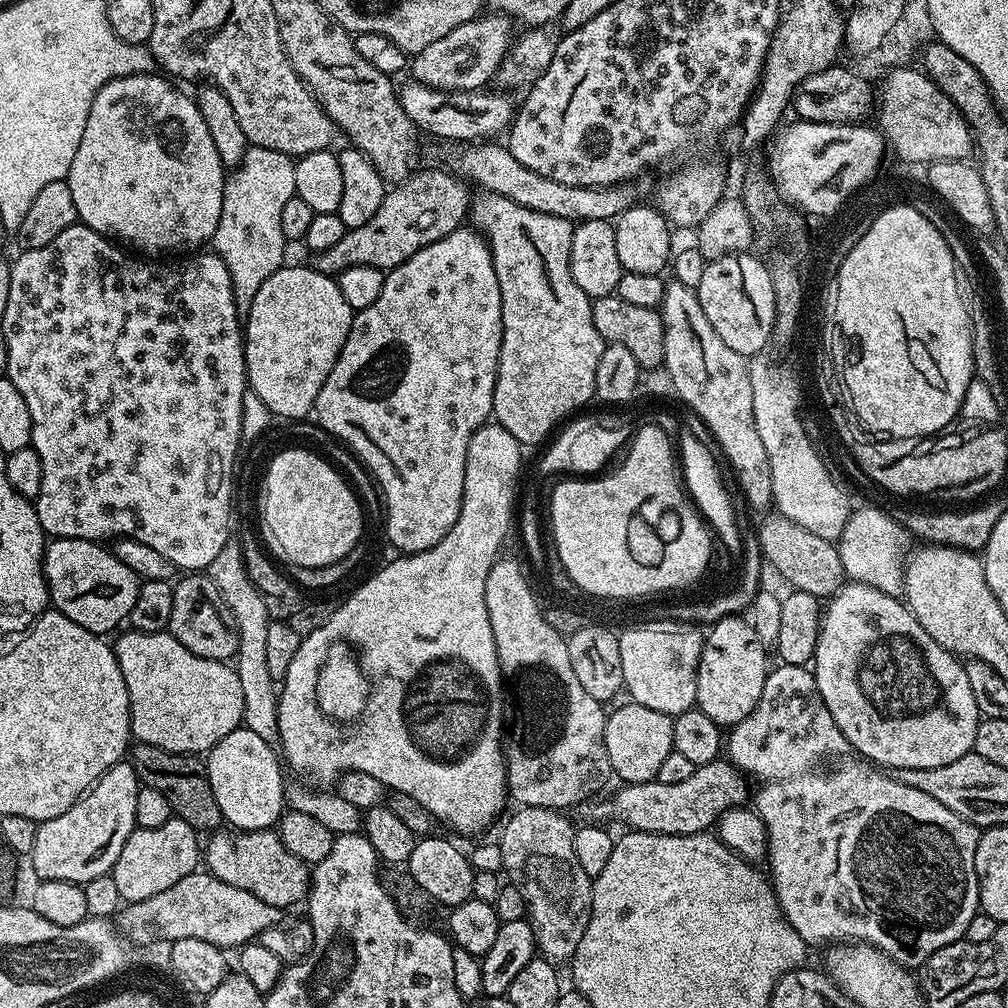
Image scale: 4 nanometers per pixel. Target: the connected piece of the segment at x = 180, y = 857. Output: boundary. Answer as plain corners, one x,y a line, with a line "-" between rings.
173,818
162,826
136,827
130,834
130,838
126,838
126,844
122,846
122,851
110,874
116,882
121,901
132,904
142,902
143,899
150,899
154,897
154,894
162,894
162,890
170,890
170,886
174,886
174,882
182,882
182,878
186,878
186,874
197,871
201,860
202,840
196,829
191,828
185,820

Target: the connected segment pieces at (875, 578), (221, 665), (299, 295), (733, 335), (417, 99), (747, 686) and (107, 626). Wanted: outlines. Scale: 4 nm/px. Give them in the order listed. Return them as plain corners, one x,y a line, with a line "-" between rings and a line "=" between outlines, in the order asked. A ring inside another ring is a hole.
862,506
849,513
842,534
836,541
845,575
855,583
866,583
883,593
899,597
904,591
902,529
891,515
874,506
=
167,630
127,631
115,637
114,651
122,678
126,678
132,736
139,743
158,746
167,752
207,754
226,734
241,727
242,682
238,682
231,663
207,660
186,650
=
285,266
270,274
266,282
262,282
258,294
254,294
254,302
246,310
244,334
244,365
248,371
248,387
271,410
273,417
284,422
300,422
304,416
316,407
318,390
330,378
330,370
334,370
334,362
338,362
338,354
342,354
342,346
350,334
354,310
342,298
342,290
335,279
317,268
291,268
=
751,251
731,252
717,260
707,261
702,270
702,282
698,282
695,292
698,301
702,304
703,313
714,326
715,333
726,342
727,346
730,346
731,350
736,350
738,354
747,358
763,353
760,351
767,346
768,339
773,339
774,336
775,300
770,274
758,255
=
409,79
409,84
400,84
398,95
402,110
406,110
406,118
414,122
421,133
429,132
432,136
441,136
444,142
484,142
489,138
496,138
500,131
511,125
517,111
517,101
512,101
507,91
481,89
438,89
422,84
415,79
=
727,615
715,621
707,629
704,638
704,649
698,662
696,671
696,703
695,707
702,710
702,714
714,718
714,722
721,726
731,726
742,722
746,714
758,706
758,698
762,698
762,686
766,682
770,671
766,645
760,641
758,634
754,632
754,626
743,615
=
52,538
47,541
44,580
48,583
51,607
66,614
70,622
78,622
78,626
97,634
115,633
121,627
119,624
131,617
142,583
134,570
130,570
130,566
126,566
126,562
118,559
103,543
78,538

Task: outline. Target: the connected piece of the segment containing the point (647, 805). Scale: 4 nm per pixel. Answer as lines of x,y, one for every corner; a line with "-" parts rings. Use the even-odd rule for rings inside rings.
718,758
709,764
699,765
694,774
690,774
690,778
685,778
682,782
668,784
655,779
641,784
624,784
609,800
585,802
579,805
578,812
592,822
617,820
618,823
625,824
625,829
634,832
667,836
698,834
709,831
725,812
749,803
750,788
748,792
747,782
749,783
741,769
734,767
727,759

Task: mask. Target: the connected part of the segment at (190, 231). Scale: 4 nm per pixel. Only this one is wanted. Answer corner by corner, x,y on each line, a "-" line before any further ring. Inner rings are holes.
143,72
137,76
117,76
116,79
108,80
100,87
90,106
90,114
86,118
86,130
82,130
82,142
78,142
78,151
74,153
74,162
70,162
67,181
70,186
70,195
74,198
79,223
94,230
99,236
106,236
113,242
127,246
133,253
139,254
141,257
172,258
177,254
195,253
197,251
196,244
207,245
212,239
214,230
218,230
218,218
222,214
220,169
224,166
224,160
220,157
220,148
215,144
215,138
210,133
204,132
208,120
199,112
199,106
194,101
188,100
186,93
172,92
173,81
171,79
165,79
163,75
160,75
161,77
156,75

